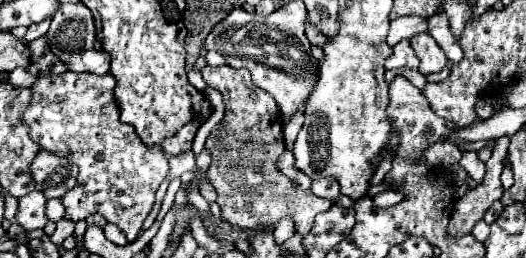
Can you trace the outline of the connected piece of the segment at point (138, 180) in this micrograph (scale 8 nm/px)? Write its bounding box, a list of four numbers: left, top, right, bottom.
[22,70,168,242]

